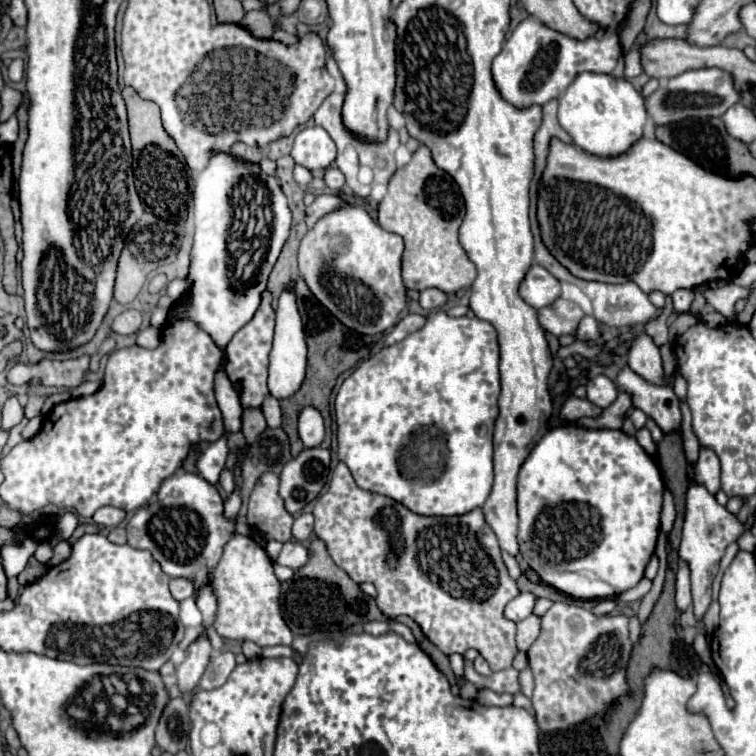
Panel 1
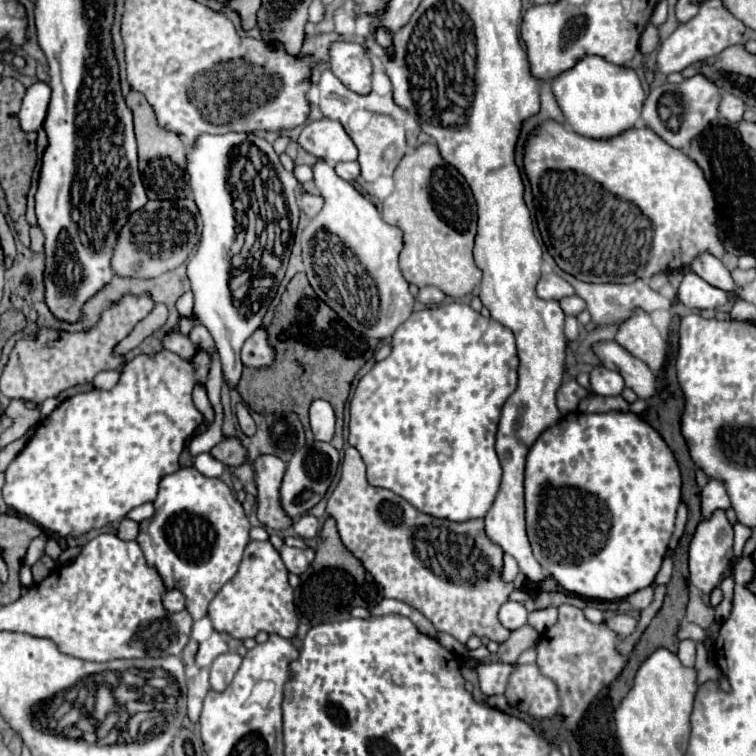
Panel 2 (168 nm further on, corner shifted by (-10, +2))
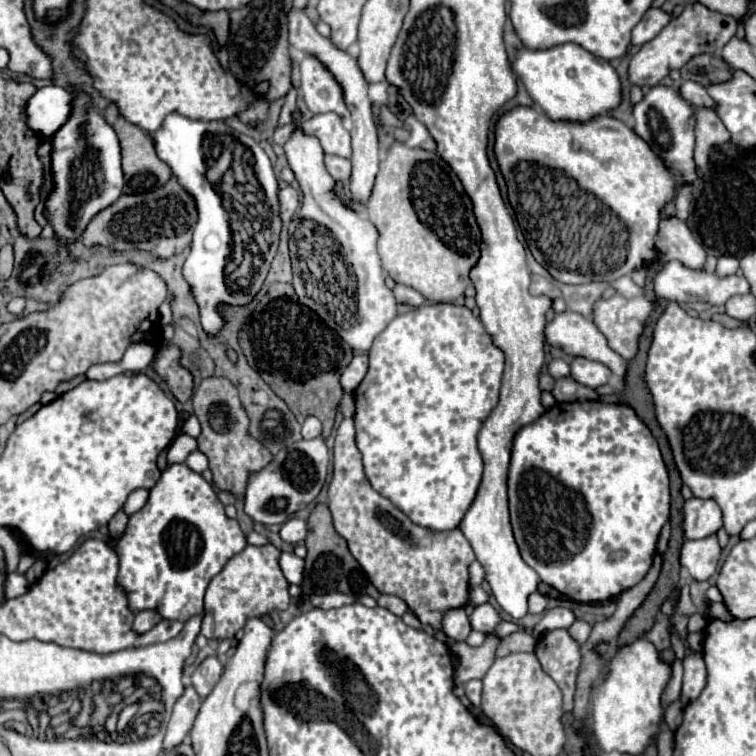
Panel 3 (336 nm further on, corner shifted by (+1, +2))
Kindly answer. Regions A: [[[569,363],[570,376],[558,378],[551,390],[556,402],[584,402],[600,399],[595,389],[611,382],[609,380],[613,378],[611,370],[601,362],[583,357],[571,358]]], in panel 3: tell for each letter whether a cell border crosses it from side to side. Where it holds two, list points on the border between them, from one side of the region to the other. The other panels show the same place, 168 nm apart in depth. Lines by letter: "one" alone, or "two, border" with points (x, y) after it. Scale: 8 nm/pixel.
A: two, border (570, 376), (582, 383), (594, 389)

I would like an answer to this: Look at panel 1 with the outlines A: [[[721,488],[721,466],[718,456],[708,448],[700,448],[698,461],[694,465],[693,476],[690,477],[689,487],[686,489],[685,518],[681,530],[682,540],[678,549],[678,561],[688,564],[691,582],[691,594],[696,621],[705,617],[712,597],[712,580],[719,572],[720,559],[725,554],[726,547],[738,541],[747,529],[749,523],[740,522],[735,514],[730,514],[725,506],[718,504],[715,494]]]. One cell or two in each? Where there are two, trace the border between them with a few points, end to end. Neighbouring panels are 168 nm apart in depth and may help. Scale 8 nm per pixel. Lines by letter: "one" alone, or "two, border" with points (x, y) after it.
A: two, border (690, 482), (699, 484), (713, 495)

